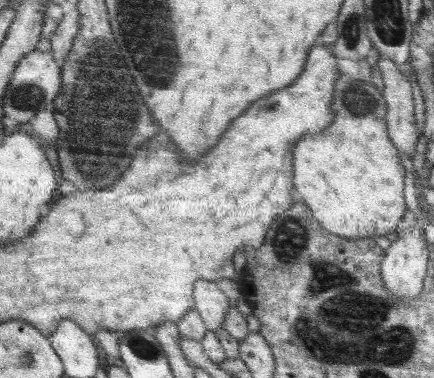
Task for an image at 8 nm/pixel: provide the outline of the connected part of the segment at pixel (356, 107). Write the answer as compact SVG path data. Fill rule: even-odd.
M342 73L337 78L333 92L333 122L319 134L307 134L297 142L296 150L293 152L294 187L301 194L302 202L308 207L311 206L309 209L325 230L349 241L385 236L395 231L397 224L405 216L403 178L407 174L399 162L399 152L393 146L391 136L387 136L386 101L369 80L364 81L362 77L356 79Z

